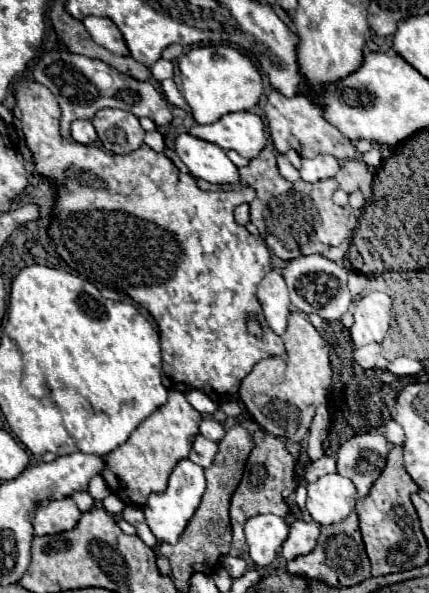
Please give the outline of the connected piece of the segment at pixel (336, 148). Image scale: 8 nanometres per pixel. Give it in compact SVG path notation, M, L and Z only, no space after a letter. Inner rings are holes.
M273 91L267 99L267 105L265 105L265 117L267 117L267 127L269 127L269 133L271 133L273 145L281 153L295 149L295 139L297 139L299 141L297 153L301 157L315 157L315 155L321 155L321 153L335 155L337 159L355 157L353 141L349 141L337 127L327 123L321 117L321 107L315 105L311 99L307 99L303 95L287 99L287 97L279 95L277 91Z

